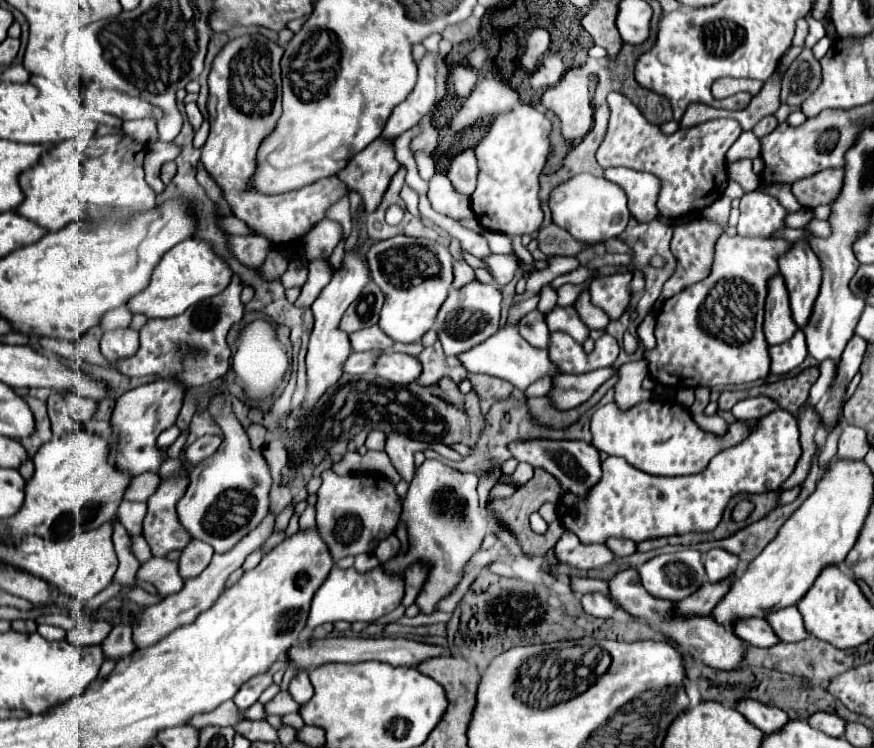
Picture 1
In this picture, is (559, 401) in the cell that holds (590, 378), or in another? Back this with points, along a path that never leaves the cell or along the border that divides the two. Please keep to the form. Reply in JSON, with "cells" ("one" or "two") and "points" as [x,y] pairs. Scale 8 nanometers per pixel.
{"cells":"one","points":[[584,395]]}

